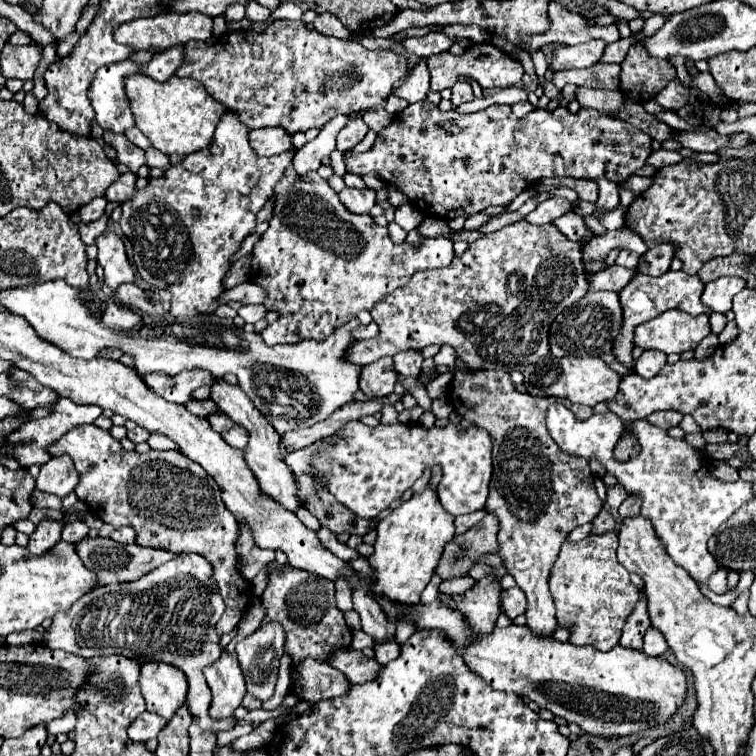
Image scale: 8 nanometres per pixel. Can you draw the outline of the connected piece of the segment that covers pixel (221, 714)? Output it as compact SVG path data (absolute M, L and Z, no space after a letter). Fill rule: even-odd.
M223 651L213 665L205 667L205 677L213 691L209 715L215 719L231 717L245 695L245 679L237 655Z

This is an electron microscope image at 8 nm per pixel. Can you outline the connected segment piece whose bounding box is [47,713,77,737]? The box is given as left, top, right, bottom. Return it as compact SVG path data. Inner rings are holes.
M67 713L63 719L57 719L57 721L53 721L53 723L49 723L47 725L47 733L49 735L53 735L53 737L57 737L57 735L67 735L67 731L71 731L71 727L77 723L77 717L73 715L73 713Z

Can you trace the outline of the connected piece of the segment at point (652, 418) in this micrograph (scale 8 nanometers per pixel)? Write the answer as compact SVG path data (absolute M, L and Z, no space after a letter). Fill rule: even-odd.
M657 411L657 413L651 413L647 417L647 421L651 425L657 425L661 429L671 429L671 427L677 427L681 423L683 415L677 413L677 411Z

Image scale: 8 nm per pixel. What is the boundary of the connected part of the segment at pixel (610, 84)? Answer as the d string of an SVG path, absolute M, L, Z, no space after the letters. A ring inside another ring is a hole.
M595 65L583 71L559 71L553 75L553 83L561 89L567 83L593 87L593 89L617 89L619 85L619 65Z

